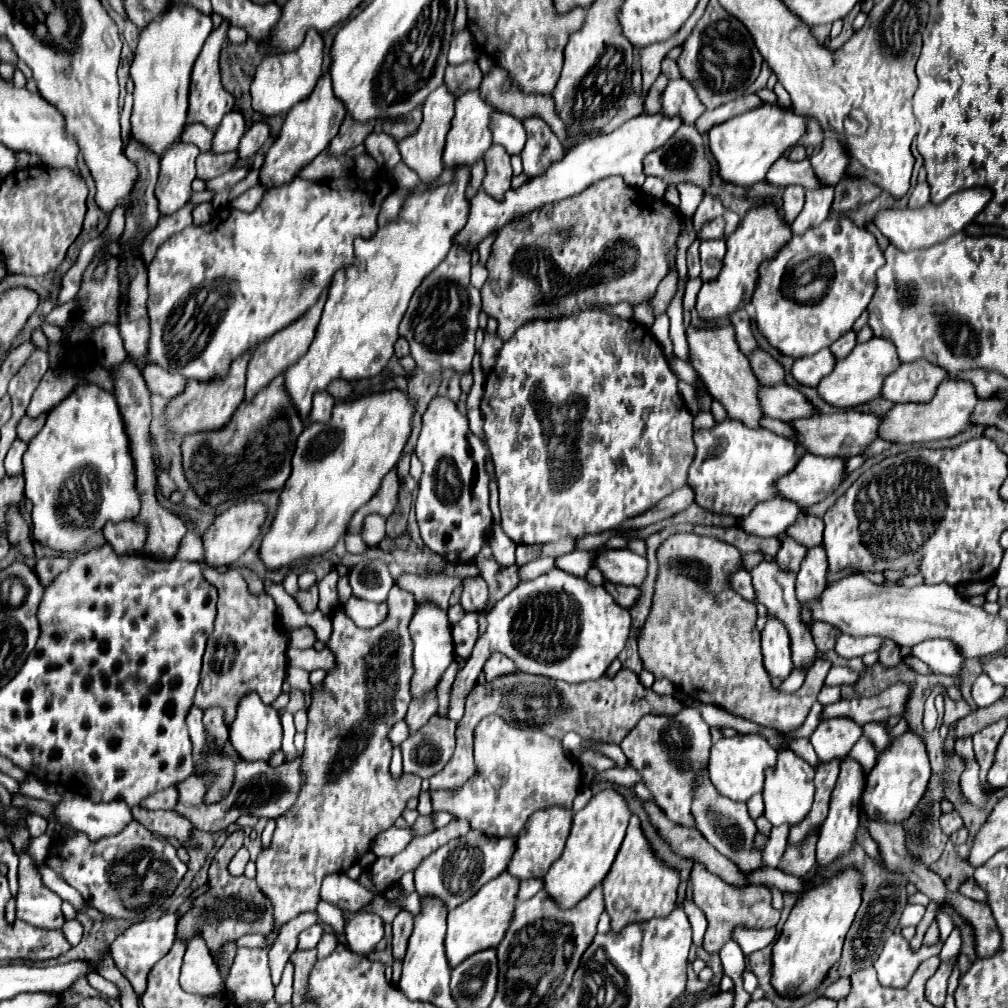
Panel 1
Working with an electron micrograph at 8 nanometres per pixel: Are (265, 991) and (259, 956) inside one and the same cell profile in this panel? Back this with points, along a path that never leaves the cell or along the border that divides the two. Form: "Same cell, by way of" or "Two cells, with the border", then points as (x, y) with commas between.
Same cell, by way of (262, 972)

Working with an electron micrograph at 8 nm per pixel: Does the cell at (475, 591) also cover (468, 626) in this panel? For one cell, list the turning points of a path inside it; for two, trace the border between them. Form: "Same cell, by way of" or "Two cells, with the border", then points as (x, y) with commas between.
Two cells, with the border (465, 611), (477, 612), (481, 614), (478, 620), (479, 637)

